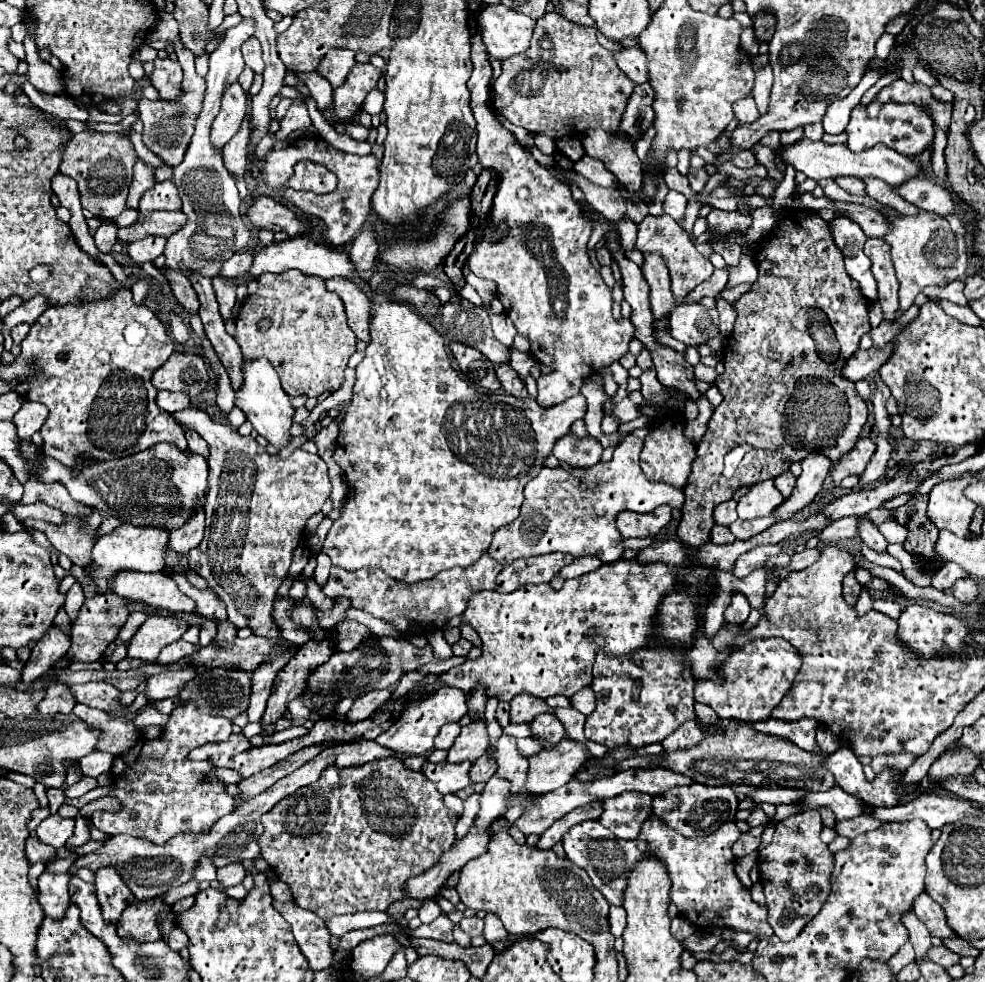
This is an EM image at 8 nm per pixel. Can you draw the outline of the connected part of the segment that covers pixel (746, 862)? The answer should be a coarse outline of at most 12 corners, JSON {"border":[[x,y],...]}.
{"border":[[757,852],[737,860],[737,876],[747,890],[751,888],[749,872],[757,862]]}

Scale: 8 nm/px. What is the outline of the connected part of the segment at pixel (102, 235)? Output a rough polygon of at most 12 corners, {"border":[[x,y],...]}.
{"border":[[103,222],[95,232],[99,252],[111,252],[117,242],[117,226]]}

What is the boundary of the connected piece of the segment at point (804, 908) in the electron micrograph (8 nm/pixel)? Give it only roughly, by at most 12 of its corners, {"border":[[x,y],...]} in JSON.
{"border":[[821,816],[775,826],[759,882],[777,938],[793,940],[831,890]]}

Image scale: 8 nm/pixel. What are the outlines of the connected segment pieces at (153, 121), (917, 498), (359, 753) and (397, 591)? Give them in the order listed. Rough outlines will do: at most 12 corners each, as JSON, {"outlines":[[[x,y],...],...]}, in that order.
{"outlines":[[[159,12],[147,40],[173,44],[185,70],[179,102],[141,98],[143,144],[177,166],[193,136],[205,94],[195,54],[179,26]],[[927,494],[893,510],[909,530],[909,554],[943,566],[933,546],[939,532],[927,516]],[[375,740],[327,748],[217,820],[161,846],[113,836],[69,872],[115,866],[137,900],[257,858],[261,816],[327,766],[395,756]],[[473,566],[407,584],[383,570],[331,568],[323,592],[431,636],[503,570]]]}

